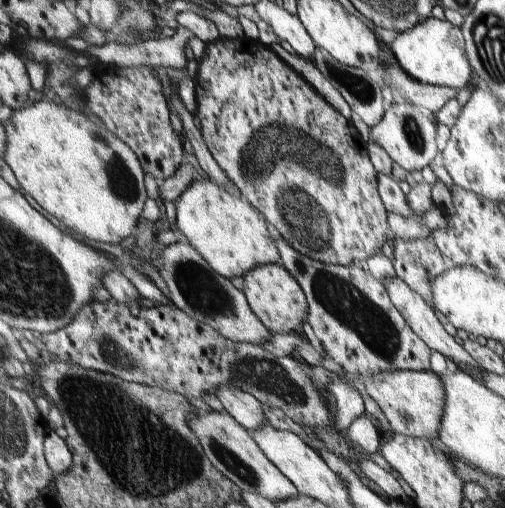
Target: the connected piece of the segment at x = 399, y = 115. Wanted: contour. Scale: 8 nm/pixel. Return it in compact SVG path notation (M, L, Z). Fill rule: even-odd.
M393 103L383 119L369 129L369 139L375 141L391 159L393 163L397 163L399 167L403 167L407 173L415 173L421 171L423 167L429 167L437 147L435 147L435 117L429 111L421 111L419 107L411 105L411 103ZM425 113L425 115L421 115Z

